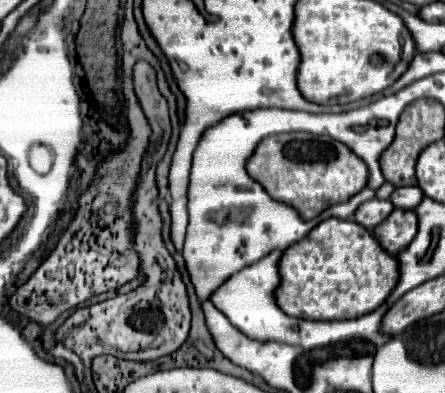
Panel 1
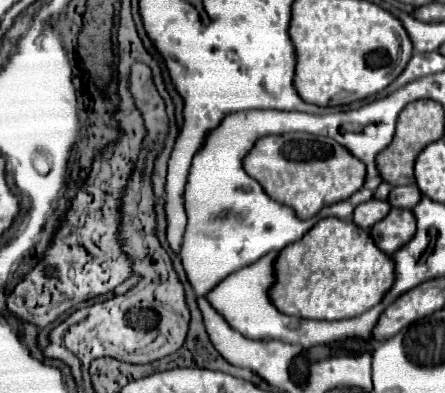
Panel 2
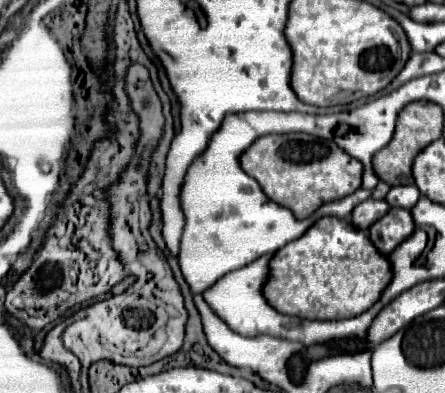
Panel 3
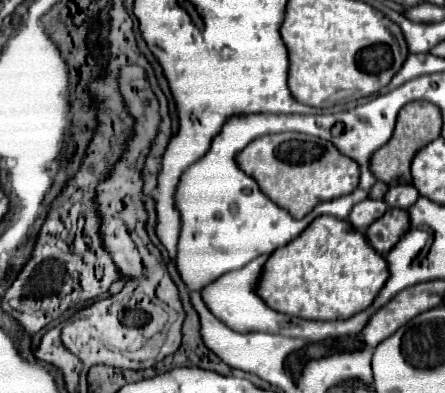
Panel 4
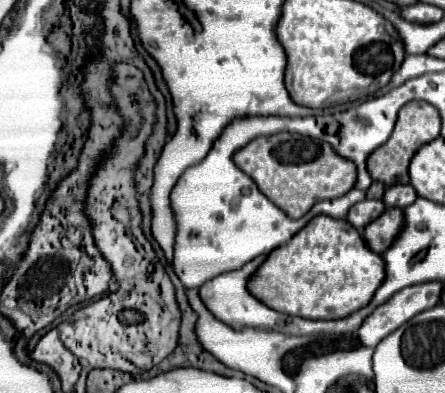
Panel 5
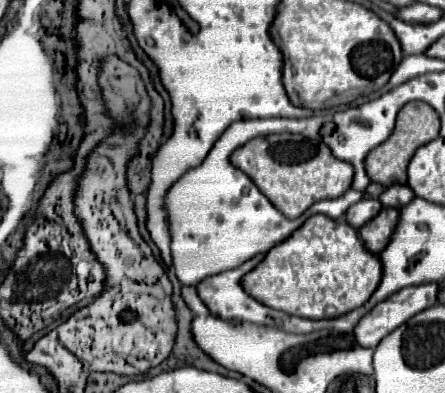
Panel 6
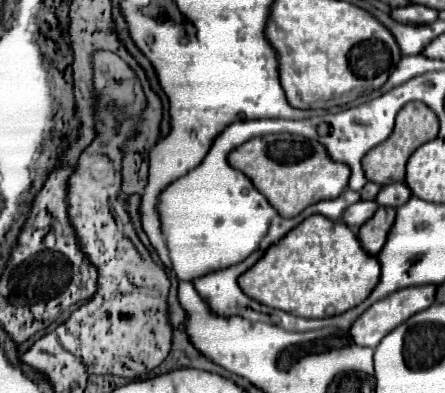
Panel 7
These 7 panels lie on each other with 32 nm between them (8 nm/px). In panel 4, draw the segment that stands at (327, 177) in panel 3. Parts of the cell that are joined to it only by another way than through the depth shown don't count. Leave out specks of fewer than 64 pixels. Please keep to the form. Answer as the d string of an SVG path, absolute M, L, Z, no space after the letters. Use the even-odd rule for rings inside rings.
M268 134L250 142L238 156L238 166L258 182L260 190L294 218L304 218L320 202L354 192L360 182L360 166L344 156L332 142L308 134Z

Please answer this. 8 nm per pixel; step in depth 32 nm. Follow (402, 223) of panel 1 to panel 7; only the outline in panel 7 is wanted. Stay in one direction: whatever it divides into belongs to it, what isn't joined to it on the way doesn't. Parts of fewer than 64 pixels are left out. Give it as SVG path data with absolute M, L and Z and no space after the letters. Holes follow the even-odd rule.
M380 206L378 212L366 224L362 224L358 230L358 238L362 242L362 248L376 256L384 248L394 220L396 220L396 210Z

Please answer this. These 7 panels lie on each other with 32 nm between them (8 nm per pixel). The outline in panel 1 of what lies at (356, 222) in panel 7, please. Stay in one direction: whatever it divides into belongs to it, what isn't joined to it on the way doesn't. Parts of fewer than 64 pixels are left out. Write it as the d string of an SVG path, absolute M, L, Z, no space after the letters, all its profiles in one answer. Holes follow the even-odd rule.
M372 198L372 200L364 202L364 204L356 210L354 218L356 218L356 222L358 222L358 224L362 224L364 228L374 230L380 222L384 222L384 220L390 216L390 212L392 212L392 210L394 210L394 206L392 206L392 202L390 202L390 200Z

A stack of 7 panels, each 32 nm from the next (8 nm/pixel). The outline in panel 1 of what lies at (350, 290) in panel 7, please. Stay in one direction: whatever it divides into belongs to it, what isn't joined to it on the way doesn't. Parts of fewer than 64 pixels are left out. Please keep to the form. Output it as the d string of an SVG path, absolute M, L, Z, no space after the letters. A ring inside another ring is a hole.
M328 218L284 252L280 274L282 284L276 298L288 316L344 320L360 318L384 304L400 280L400 264L380 246L374 232L352 220Z

